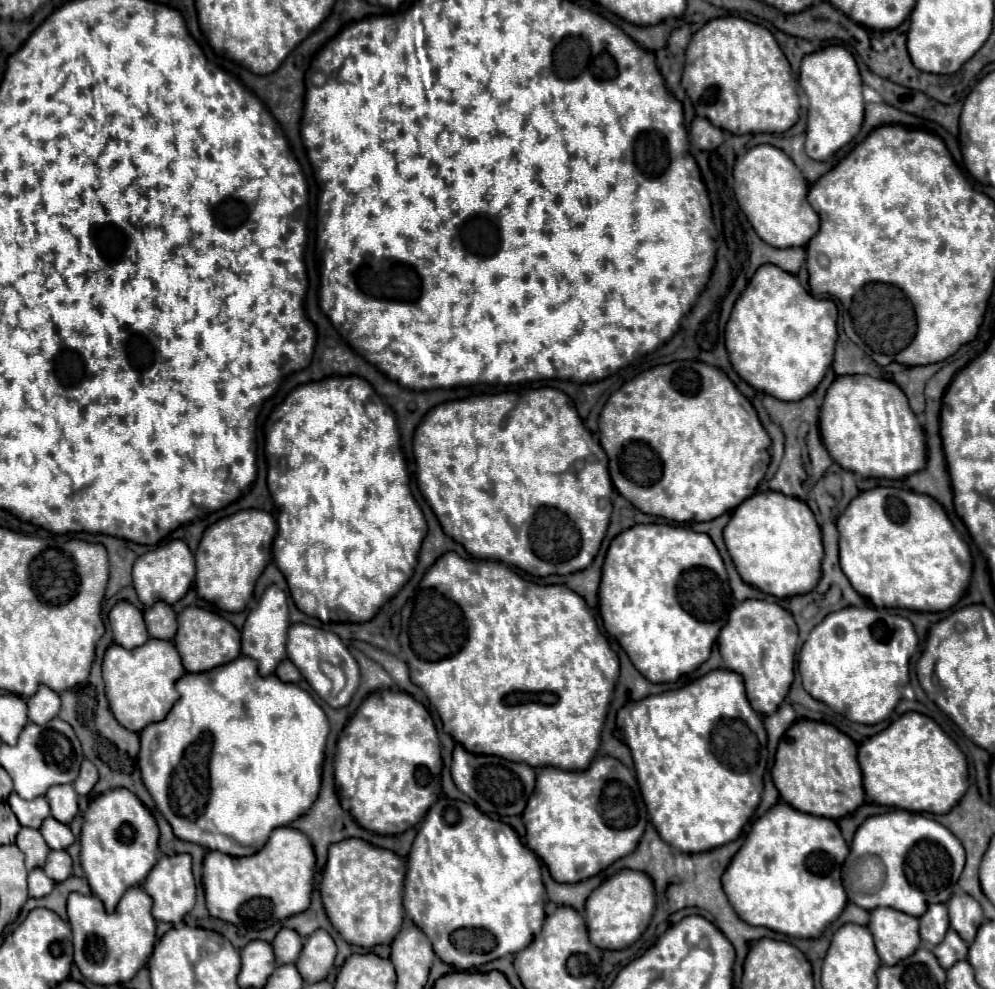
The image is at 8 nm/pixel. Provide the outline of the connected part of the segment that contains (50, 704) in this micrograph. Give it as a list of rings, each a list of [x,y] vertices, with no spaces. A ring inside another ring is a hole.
[[[39,686],[39,690],[27,698],[27,708],[29,708],[29,720],[35,724],[47,724],[47,720],[53,720],[59,714],[61,700],[59,694],[53,692],[47,686]]]

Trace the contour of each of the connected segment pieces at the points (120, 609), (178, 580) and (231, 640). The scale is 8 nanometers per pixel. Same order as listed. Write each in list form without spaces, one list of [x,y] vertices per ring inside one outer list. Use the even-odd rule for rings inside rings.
[[[117,602],[109,612],[109,624],[115,644],[123,648],[137,648],[149,640],[143,614],[129,602]]]
[[[183,540],[165,542],[161,546],[157,546],[155,550],[141,554],[133,564],[133,588],[145,608],[149,608],[151,604],[155,604],[159,600],[173,606],[187,594],[193,580],[195,580],[195,560]]]
[[[189,606],[179,614],[179,630],[173,644],[187,672],[207,672],[241,656],[241,632],[225,618],[197,606]]]

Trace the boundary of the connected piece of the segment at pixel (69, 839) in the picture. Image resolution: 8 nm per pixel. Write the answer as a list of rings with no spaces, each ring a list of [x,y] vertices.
[[[47,818],[45,822],[43,822],[43,826],[39,828],[39,832],[43,834],[43,838],[45,838],[45,842],[47,842],[47,846],[51,848],[51,850],[65,850],[65,848],[69,848],[71,844],[73,844],[73,832],[69,830],[69,826],[67,824],[59,824],[55,818]]]

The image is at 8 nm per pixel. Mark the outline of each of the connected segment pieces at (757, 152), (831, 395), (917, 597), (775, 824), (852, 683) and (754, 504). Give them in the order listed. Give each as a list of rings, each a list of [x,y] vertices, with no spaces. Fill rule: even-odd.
[[[759,144],[737,158],[735,168],[735,198],[739,208],[751,222],[757,236],[773,248],[807,246],[807,240],[819,232],[819,214],[807,204],[809,182],[793,160],[779,148]]]
[[[839,376],[821,406],[821,440],[831,458],[863,478],[899,480],[925,468],[925,434],[903,390],[871,376]]]
[[[877,486],[873,490],[865,490],[857,498],[853,498],[851,504],[847,506],[847,510],[839,516],[837,528],[839,528],[839,534],[841,534],[841,538],[839,538],[841,568],[843,568],[845,576],[849,578],[851,586],[861,596],[869,598],[877,608],[907,608],[907,610],[917,610],[917,612],[943,612],[943,610],[949,610],[951,606],[956,605],[958,600],[965,594],[963,592],[969,587],[973,564],[968,545],[957,534],[955,526],[951,524],[951,520],[945,514],[943,506],[937,500],[933,500],[931,496],[917,494],[917,492],[911,492],[911,490],[901,490],[901,488],[885,488],[885,486]]]
[[[777,802],[765,816],[761,816],[731,860],[723,874],[723,890],[741,920],[751,926],[765,926],[773,932],[787,934],[791,938],[819,938],[823,930],[839,918],[847,904],[845,890],[841,886],[839,866],[845,862],[849,846],[841,836],[835,820],[811,816],[791,808],[785,802]]]
[[[857,606],[843,608],[843,610],[839,610],[839,612],[833,612],[833,614],[825,616],[825,620],[819,622],[819,624],[811,630],[807,642],[803,644],[803,648],[801,648],[801,652],[799,652],[799,672],[801,672],[801,678],[803,678],[803,688],[805,688],[815,700],[827,704],[833,712],[845,716],[845,718],[851,720],[851,722],[859,722],[859,724],[879,724],[879,722],[883,722],[885,718],[889,718],[889,714],[893,712],[893,708],[895,708],[897,702],[901,700],[903,688],[909,684],[909,658],[911,658],[911,654],[915,652],[915,648],[917,648],[917,634],[915,634],[913,624],[911,624],[907,618],[897,616],[897,614],[885,614],[885,612],[879,612],[877,608],[857,608]]]
[[[757,492],[737,506],[725,526],[725,544],[743,582],[775,598],[807,594],[821,576],[821,530],[809,506],[781,492]]]

